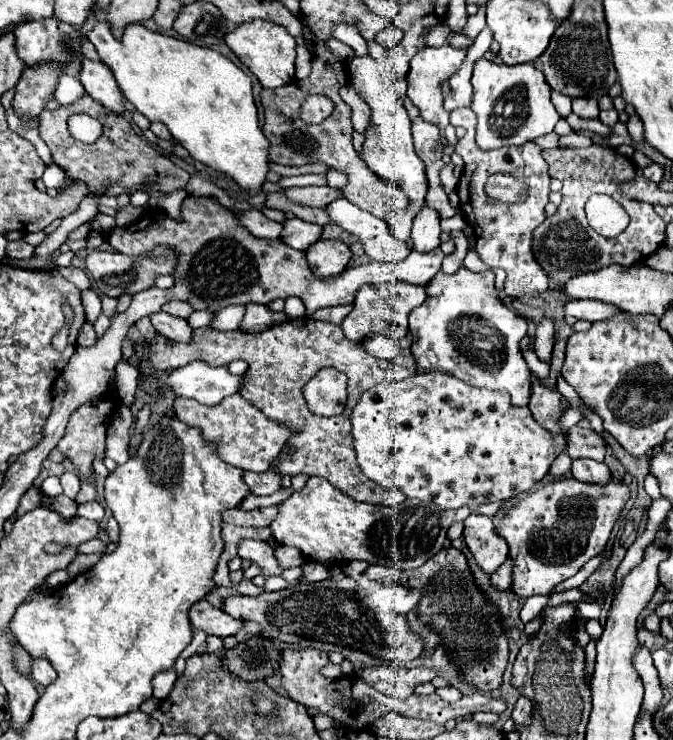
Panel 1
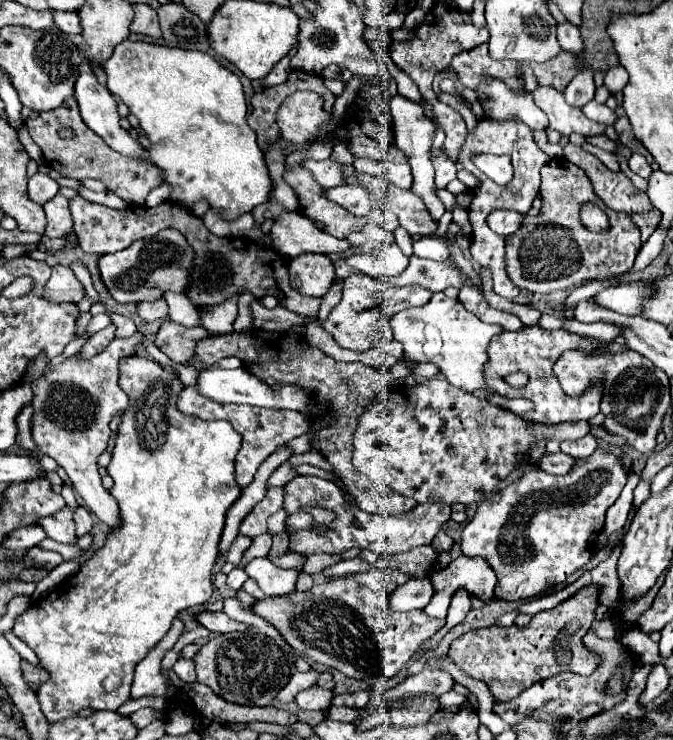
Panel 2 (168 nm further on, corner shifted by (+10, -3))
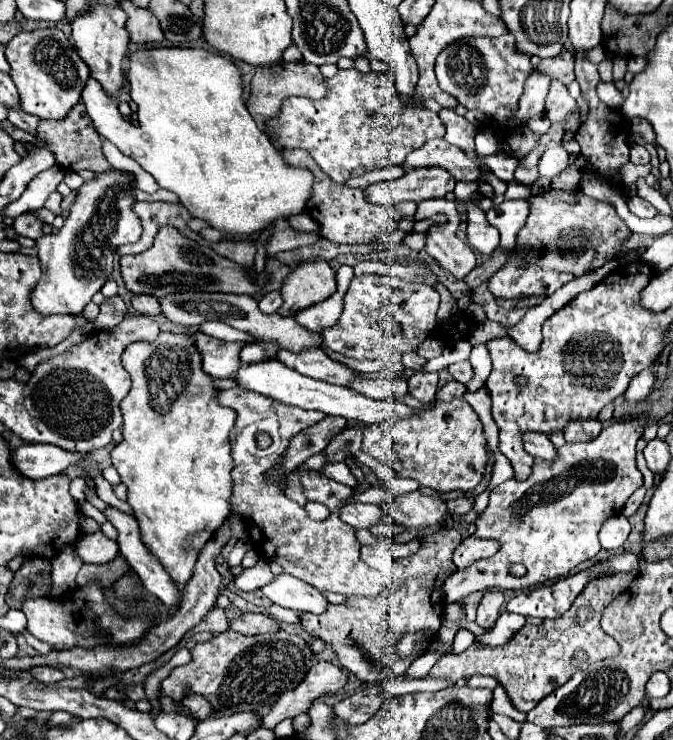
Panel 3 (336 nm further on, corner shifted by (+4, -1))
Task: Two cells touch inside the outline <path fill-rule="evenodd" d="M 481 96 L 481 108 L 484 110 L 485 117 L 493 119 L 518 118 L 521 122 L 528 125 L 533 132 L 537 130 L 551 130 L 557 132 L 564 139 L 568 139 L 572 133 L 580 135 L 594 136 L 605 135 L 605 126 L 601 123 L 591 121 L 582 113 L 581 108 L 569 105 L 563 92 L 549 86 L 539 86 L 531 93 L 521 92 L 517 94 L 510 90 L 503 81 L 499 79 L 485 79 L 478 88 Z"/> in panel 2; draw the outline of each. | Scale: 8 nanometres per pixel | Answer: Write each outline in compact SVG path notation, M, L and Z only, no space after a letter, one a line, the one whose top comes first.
M485 79L478 88L481 96L481 108L485 117L493 119L518 118L528 125L533 132L537 130L547 130L547 115L528 92L517 94L510 90L503 81L499 79Z
M539 86L532 90L532 99L536 106L547 115L547 130L555 131L564 139L568 139L572 133L594 136L605 135L605 126L591 121L582 113L581 108L569 105L563 92L549 86Z

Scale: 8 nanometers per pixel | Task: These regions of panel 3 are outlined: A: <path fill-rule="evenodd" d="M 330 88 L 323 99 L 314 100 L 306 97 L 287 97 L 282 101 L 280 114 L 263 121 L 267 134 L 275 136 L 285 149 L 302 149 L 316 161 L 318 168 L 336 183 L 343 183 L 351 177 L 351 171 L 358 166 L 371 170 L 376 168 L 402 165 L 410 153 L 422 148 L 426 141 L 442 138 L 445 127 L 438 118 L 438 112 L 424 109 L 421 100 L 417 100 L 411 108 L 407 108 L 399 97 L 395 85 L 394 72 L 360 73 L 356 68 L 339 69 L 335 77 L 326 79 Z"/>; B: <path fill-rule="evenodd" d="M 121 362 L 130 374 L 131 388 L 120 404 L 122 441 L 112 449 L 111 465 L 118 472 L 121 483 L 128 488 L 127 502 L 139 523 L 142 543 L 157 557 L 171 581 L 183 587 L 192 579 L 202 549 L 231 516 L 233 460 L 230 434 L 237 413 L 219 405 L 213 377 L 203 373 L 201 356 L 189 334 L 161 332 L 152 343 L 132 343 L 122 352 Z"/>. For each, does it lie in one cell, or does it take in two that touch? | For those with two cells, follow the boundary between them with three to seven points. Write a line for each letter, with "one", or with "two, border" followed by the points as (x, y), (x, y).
A: one
B: one

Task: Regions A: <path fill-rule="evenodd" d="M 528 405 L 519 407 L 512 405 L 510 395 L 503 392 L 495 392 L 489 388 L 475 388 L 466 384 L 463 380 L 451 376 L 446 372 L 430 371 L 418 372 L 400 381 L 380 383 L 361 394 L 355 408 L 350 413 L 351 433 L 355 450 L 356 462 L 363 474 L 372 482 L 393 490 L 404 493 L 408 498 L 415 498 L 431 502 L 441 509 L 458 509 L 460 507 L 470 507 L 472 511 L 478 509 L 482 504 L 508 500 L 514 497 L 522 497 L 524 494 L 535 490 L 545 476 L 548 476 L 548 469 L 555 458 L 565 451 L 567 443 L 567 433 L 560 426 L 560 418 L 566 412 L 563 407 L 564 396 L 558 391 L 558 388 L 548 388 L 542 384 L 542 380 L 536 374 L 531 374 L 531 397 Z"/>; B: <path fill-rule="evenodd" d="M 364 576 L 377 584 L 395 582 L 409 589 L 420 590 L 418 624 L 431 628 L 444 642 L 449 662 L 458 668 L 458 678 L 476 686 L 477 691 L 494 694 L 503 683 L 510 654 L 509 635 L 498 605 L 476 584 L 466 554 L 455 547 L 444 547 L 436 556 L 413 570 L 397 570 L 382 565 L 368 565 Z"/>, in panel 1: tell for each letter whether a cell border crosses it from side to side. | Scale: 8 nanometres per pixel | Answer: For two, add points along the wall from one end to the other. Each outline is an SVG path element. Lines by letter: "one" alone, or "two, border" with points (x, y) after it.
A: two, border (528, 405), (533, 419), (552, 435), (560, 435), (565, 432)
B: one

